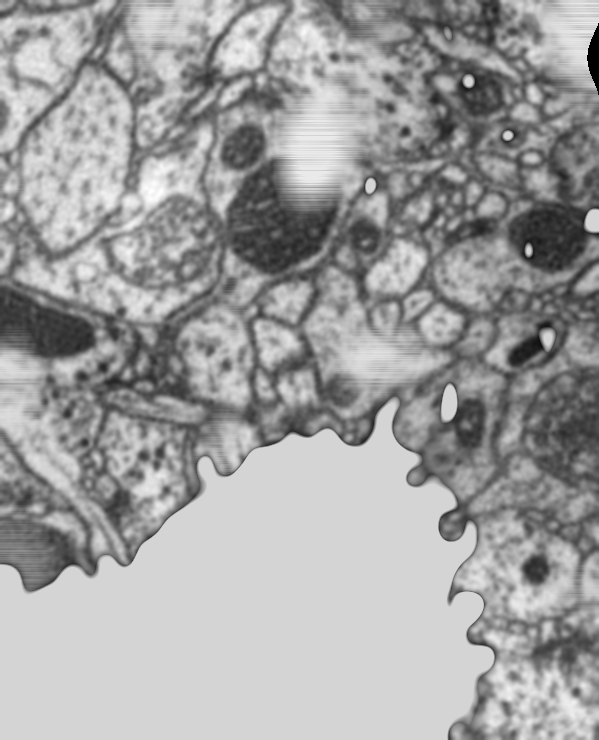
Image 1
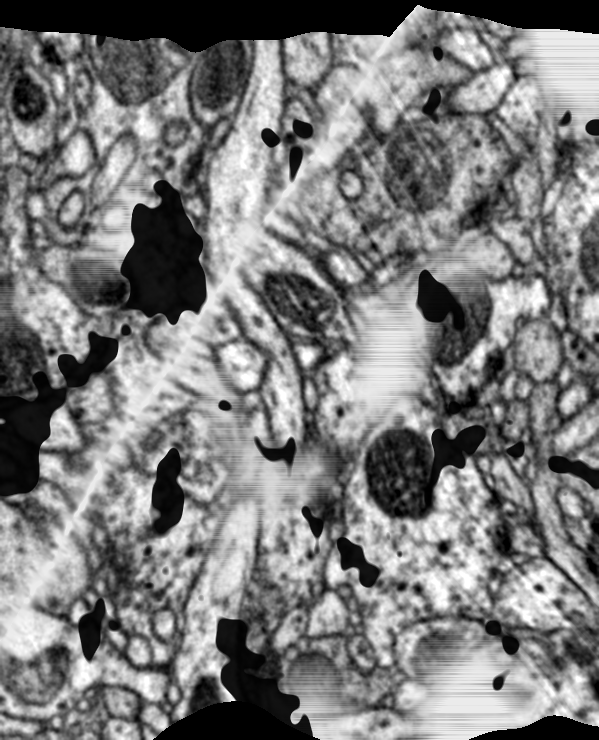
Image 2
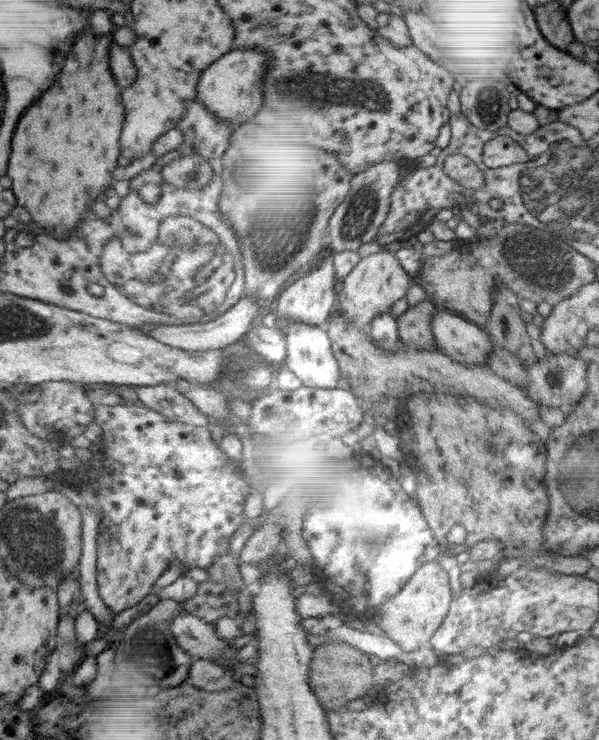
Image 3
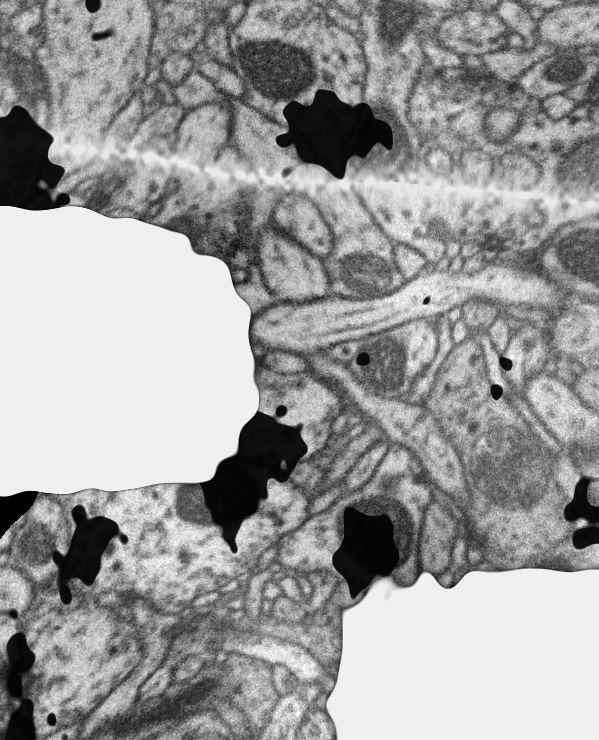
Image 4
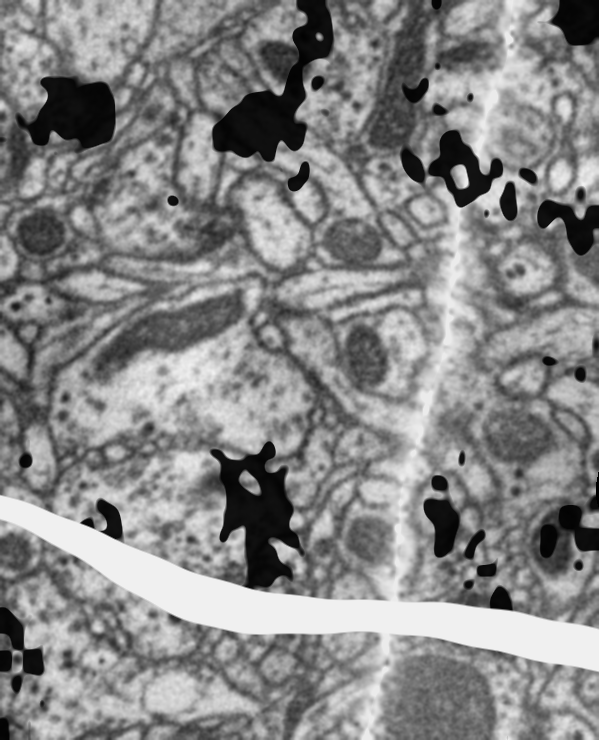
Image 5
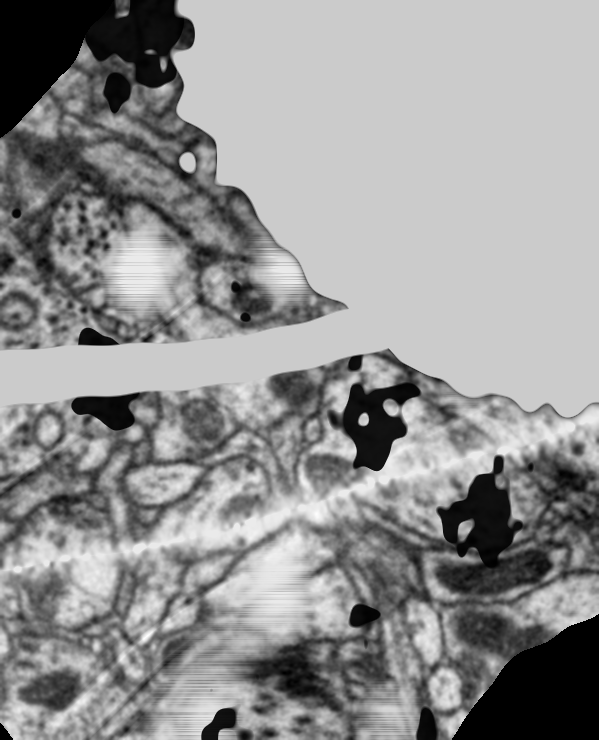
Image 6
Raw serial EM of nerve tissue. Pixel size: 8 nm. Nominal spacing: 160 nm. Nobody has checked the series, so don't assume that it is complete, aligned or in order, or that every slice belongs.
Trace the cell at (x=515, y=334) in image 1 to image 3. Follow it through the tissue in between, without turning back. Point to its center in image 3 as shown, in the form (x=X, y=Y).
(x=560, y=382)

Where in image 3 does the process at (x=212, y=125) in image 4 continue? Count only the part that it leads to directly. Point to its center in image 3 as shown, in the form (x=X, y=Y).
(x=228, y=89)

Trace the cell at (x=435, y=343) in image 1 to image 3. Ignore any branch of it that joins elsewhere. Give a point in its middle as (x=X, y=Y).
(x=456, y=338)

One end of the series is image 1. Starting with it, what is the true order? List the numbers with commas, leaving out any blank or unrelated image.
1, 3, 2, 4, 5, 6

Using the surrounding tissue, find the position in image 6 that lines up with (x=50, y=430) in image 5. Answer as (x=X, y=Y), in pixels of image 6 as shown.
(x=541, y=545)

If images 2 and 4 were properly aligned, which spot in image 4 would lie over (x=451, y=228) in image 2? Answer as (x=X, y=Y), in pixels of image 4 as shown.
(x=456, y=508)

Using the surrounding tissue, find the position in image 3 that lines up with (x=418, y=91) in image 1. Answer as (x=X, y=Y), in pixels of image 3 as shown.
(x=424, y=99)

